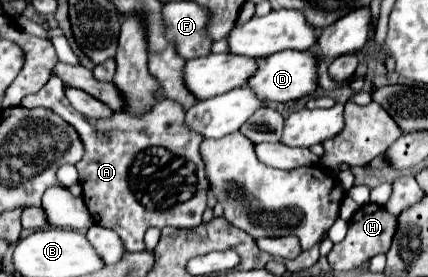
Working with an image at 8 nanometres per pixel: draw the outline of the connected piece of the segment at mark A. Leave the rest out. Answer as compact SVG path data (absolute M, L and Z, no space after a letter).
M52 76L40 92L26 96L22 106L50 108L76 128L86 146L84 158L76 164L82 198L94 222L118 232L126 251L146 250L144 232L150 226L194 228L202 222L202 212L208 202L206 164L202 164L198 152L202 138L182 124L184 110L180 104L162 100L146 116L114 114L106 120L92 120L70 106L62 90L62 80Z

